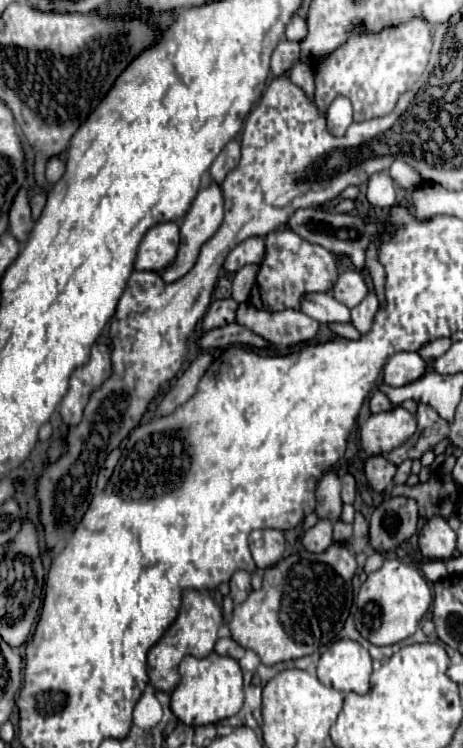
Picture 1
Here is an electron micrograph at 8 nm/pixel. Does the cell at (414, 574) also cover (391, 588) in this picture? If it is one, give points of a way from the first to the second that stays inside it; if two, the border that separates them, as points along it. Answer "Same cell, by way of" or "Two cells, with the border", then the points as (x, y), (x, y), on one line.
Same cell, by way of (408, 582)

